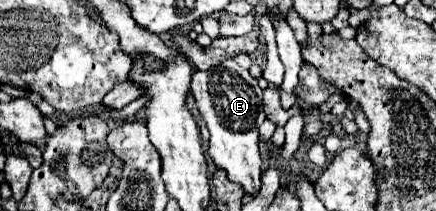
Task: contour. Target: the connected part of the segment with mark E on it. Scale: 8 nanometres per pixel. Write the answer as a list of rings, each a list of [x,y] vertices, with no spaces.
[[[225,61],[207,71],[195,71],[191,93],[195,107],[203,117],[211,141],[209,155],[219,169],[225,169],[231,181],[239,181],[245,193],[253,193],[261,185],[261,155],[259,155],[259,125],[265,121],[263,89],[257,79],[235,61]]]

